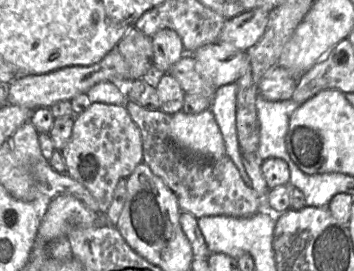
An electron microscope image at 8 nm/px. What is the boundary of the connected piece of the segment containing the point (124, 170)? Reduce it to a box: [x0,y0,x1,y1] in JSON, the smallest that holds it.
[61,102,143,215]

